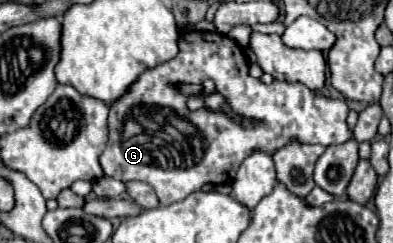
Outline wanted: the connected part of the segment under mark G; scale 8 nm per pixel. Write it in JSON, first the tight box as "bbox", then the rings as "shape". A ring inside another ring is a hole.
{"bbox":[100,29,352,205],"shape":[[[188,29],[180,35],[178,43],[180,51],[172,61],[144,71],[130,91],[112,103],[108,117],[110,137],[100,157],[108,177],[144,181],[154,187],[160,205],[170,205],[186,199],[192,191],[200,191],[204,185],[232,183],[236,177],[236,159],[240,167],[256,151],[274,155],[290,141],[328,147],[352,139],[352,131],[346,125],[348,105],[342,99],[324,97],[316,91],[310,93],[302,83],[274,81],[266,85],[250,77],[244,49],[228,35]],[[206,79],[214,81],[216,91],[224,95],[236,115],[256,123],[246,127],[236,123],[232,115],[208,107],[190,111],[180,85],[200,85]]]}

